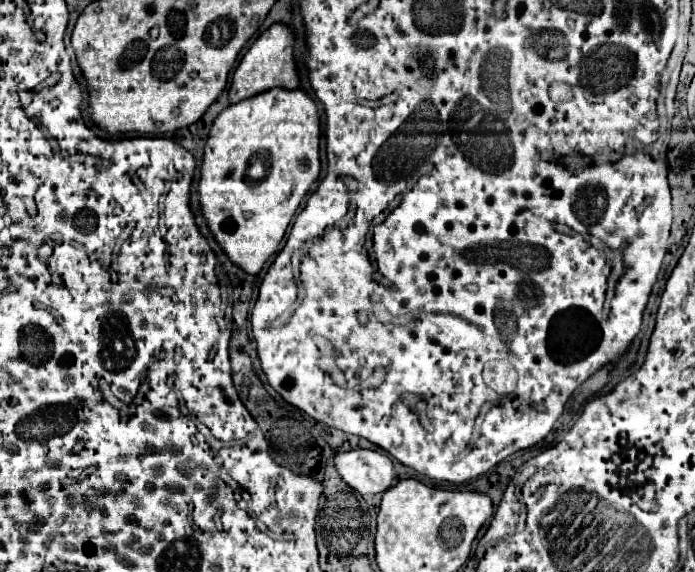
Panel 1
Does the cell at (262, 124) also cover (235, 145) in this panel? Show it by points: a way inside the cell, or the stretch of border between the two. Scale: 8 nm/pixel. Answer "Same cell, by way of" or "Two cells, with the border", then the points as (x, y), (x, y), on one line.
Same cell, by way of (245, 132)

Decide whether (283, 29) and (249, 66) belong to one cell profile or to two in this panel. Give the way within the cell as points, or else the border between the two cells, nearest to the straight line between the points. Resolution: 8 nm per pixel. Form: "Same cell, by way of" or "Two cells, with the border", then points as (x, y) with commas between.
Same cell, by way of (269, 50)

